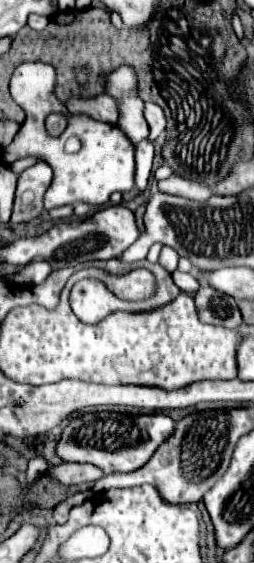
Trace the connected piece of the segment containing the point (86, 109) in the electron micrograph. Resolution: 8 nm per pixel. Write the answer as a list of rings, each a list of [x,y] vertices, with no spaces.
[[[102,94],[94,100],[72,98],[68,102],[68,110],[70,114],[88,114],[90,118],[106,124],[116,124],[118,120],[118,102],[108,94]]]

